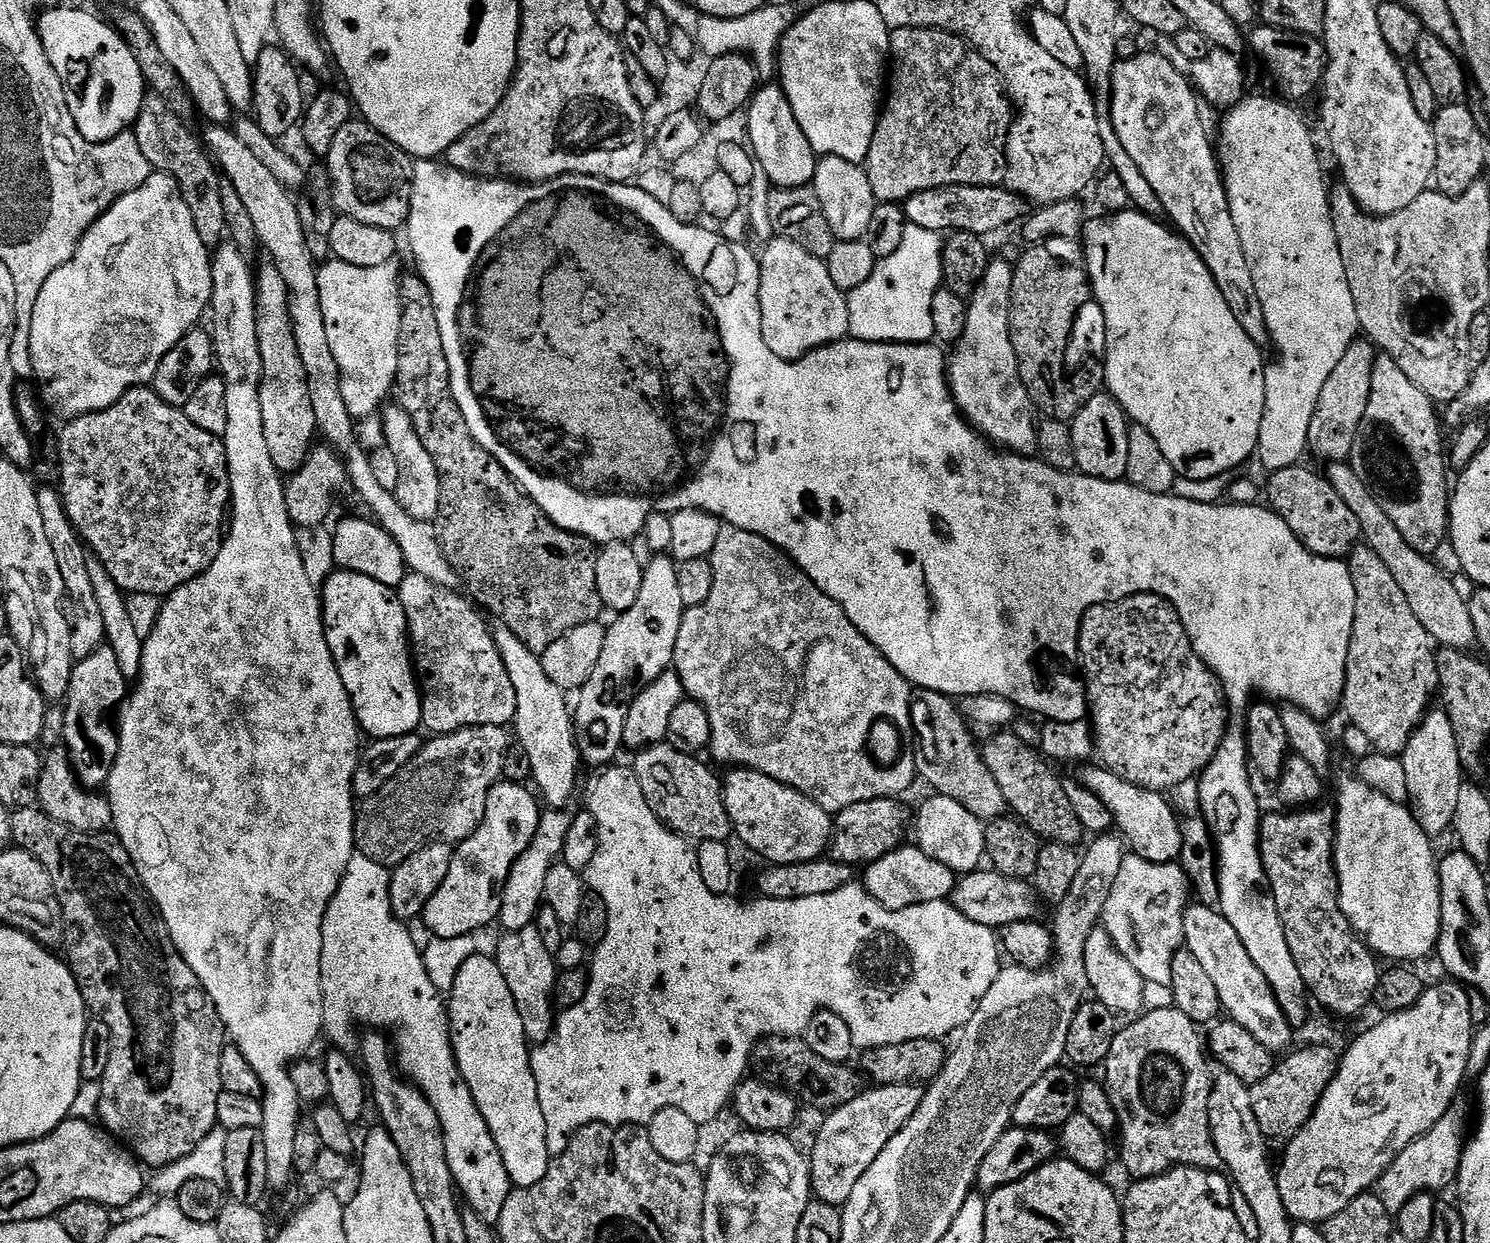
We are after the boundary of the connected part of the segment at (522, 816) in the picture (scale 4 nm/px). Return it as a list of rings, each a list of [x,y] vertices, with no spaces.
[[[507,782],[492,788],[487,798],[486,814],[478,830],[455,849],[450,874],[446,874],[446,882],[442,882],[424,911],[422,924],[432,931],[435,939],[471,936],[499,917],[500,892],[504,883],[520,856],[531,846],[540,825],[541,805],[537,797],[532,797],[526,789],[524,784]]]

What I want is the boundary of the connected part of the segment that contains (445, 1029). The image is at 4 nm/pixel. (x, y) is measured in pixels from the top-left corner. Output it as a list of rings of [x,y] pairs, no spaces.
[[[353,854],[350,858],[350,866],[346,866],[346,874],[342,878],[340,888],[336,892],[336,897],[332,899],[331,906],[328,907],[326,918],[322,922],[322,998],[324,999],[324,1030],[323,1035],[329,1036],[333,1040],[335,1047],[340,1050],[348,1050],[352,1044],[355,1045],[358,1036],[355,1036],[356,1027],[359,1024],[365,1024],[368,1030],[388,1030],[384,1028],[396,1028],[396,1040],[394,1036],[394,1056],[398,1061],[398,1068],[401,1073],[415,1087],[419,1088],[424,1099],[432,1105],[432,1108],[438,1116],[440,1129],[444,1132],[444,1145],[446,1146],[446,1158],[450,1166],[450,1174],[456,1182],[456,1186],[461,1197],[464,1196],[466,1204],[473,1208],[478,1215],[485,1220],[488,1225],[495,1225],[500,1219],[502,1208],[506,1206],[506,1198],[510,1191],[510,1181],[506,1174],[506,1166],[502,1162],[502,1154],[498,1154],[498,1146],[494,1142],[494,1138],[490,1134],[490,1130],[486,1126],[486,1122],[482,1118],[482,1114],[478,1110],[478,1106],[474,1102],[474,1098],[470,1094],[470,1086],[466,1086],[466,1082],[460,1073],[460,1067],[456,1061],[456,1055],[452,1049],[452,1030],[448,1027],[448,1005],[445,997],[436,989],[434,982],[430,982],[430,978],[426,974],[426,966],[422,955],[421,945],[412,941],[412,936],[407,932],[405,925],[397,920],[392,914],[390,906],[390,882],[392,877],[389,869],[383,868],[378,862],[374,862],[370,858],[359,854]]]

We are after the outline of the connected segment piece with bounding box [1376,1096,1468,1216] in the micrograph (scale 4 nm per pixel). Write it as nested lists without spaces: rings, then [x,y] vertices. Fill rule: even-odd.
[[[1462,1096],[1455,1098],[1447,1114],[1423,1138],[1408,1146],[1396,1160],[1394,1167],[1380,1177],[1376,1195],[1388,1213],[1395,1216],[1414,1197],[1434,1194],[1436,1190],[1442,1190],[1457,1181],[1467,1133],[1468,1106],[1464,1099]]]

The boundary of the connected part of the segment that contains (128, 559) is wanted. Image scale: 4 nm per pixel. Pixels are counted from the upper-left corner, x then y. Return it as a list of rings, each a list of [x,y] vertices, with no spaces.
[[[148,386],[131,388],[114,406],[101,412],[91,412],[85,416],[79,416],[77,420],[69,420],[61,428],[64,429],[60,432],[58,491],[63,499],[64,509],[70,518],[72,527],[76,529],[77,536],[86,545],[87,551],[95,559],[100,560],[102,566],[106,568],[106,574],[110,574],[110,578],[114,580],[121,592],[125,594],[137,592],[167,598],[182,585],[196,580],[213,564],[214,558],[220,552],[223,544],[222,520],[228,514],[231,505],[229,470],[223,439],[198,430],[198,426],[191,424],[181,409],[171,408],[170,405],[162,402],[162,398],[158,398],[158,394]]]

